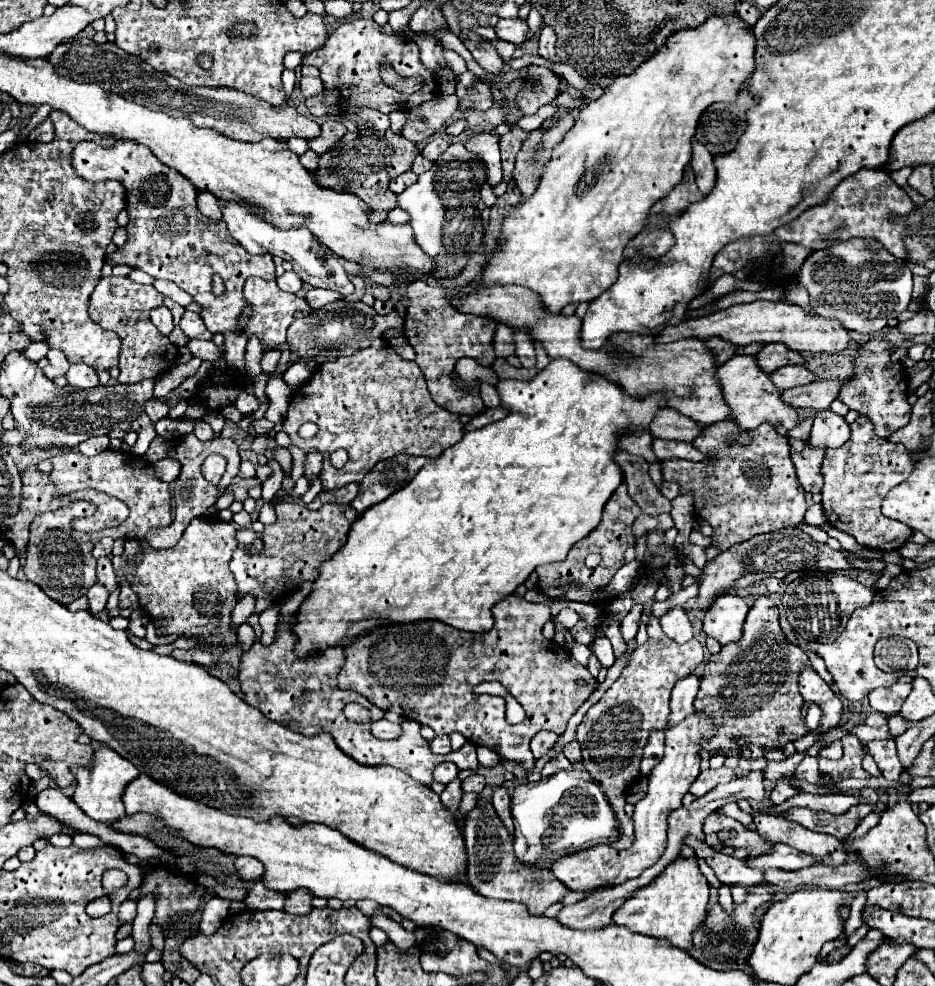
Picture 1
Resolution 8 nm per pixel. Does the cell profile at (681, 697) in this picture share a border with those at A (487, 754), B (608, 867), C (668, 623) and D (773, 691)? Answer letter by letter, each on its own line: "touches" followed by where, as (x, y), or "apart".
A: apart
B: touches (680, 722)
C: apart
D: touches (696, 694)

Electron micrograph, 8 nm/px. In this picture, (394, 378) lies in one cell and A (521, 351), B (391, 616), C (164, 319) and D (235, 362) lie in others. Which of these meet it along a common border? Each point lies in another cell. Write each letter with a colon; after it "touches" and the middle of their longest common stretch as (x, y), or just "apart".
A: apart
B: touches (447, 448)
C: apart
D: apart

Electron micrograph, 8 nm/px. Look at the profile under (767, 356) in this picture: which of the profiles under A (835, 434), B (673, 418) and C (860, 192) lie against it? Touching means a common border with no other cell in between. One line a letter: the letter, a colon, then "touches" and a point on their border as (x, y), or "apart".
A: apart
B: apart
C: apart

